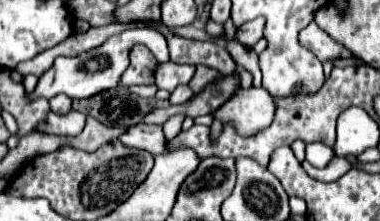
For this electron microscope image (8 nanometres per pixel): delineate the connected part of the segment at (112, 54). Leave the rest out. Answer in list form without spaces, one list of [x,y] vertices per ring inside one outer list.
[[[134,27],[134,29],[126,29],[118,35],[112,35],[106,43],[102,43],[100,47],[92,49],[92,51],[86,51],[78,57],[58,57],[52,65],[50,71],[46,71],[40,81],[38,81],[38,87],[32,95],[28,97],[54,97],[58,93],[66,93],[68,97],[72,99],[88,99],[88,97],[94,97],[102,91],[110,91],[110,89],[116,89],[118,83],[120,83],[120,77],[122,73],[126,71],[126,67],[130,65],[130,51],[134,45],[146,45],[148,49],[152,49],[154,57],[158,61],[170,61],[168,57],[168,45],[166,45],[166,37],[154,29],[146,29],[146,27]]]

